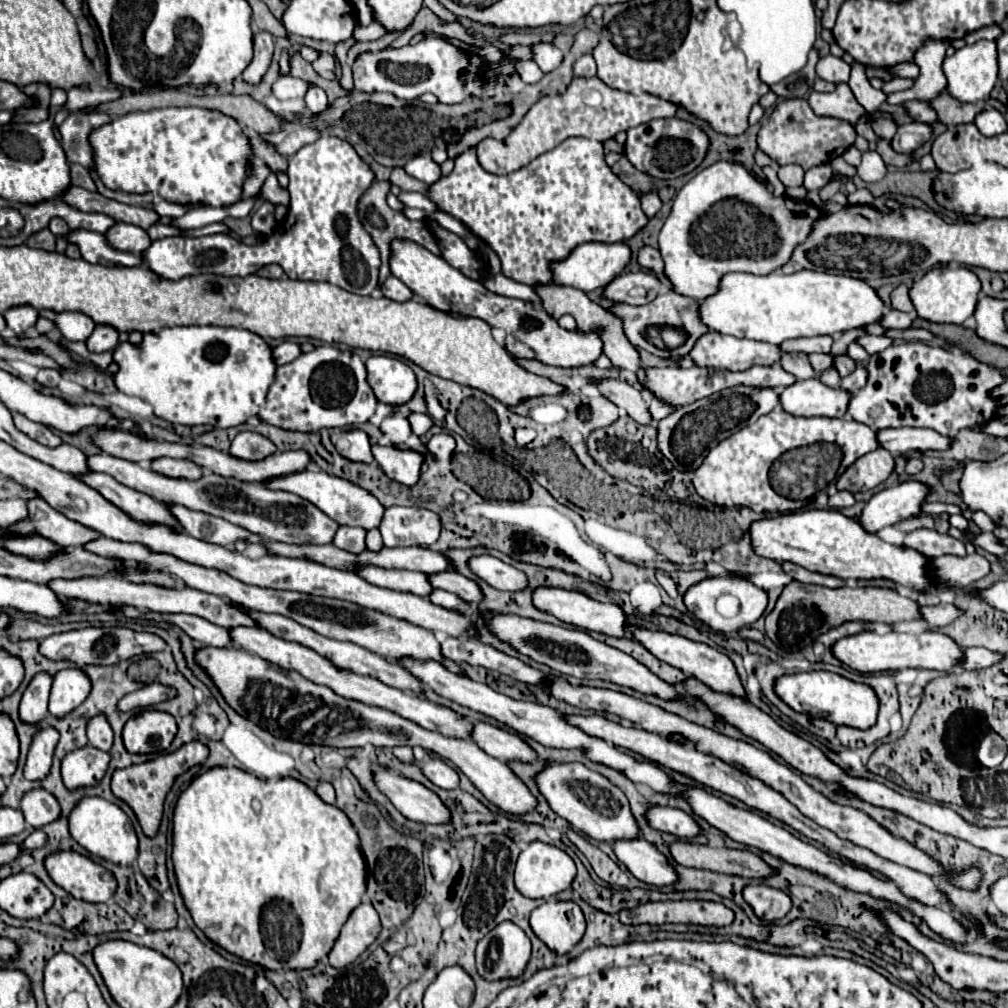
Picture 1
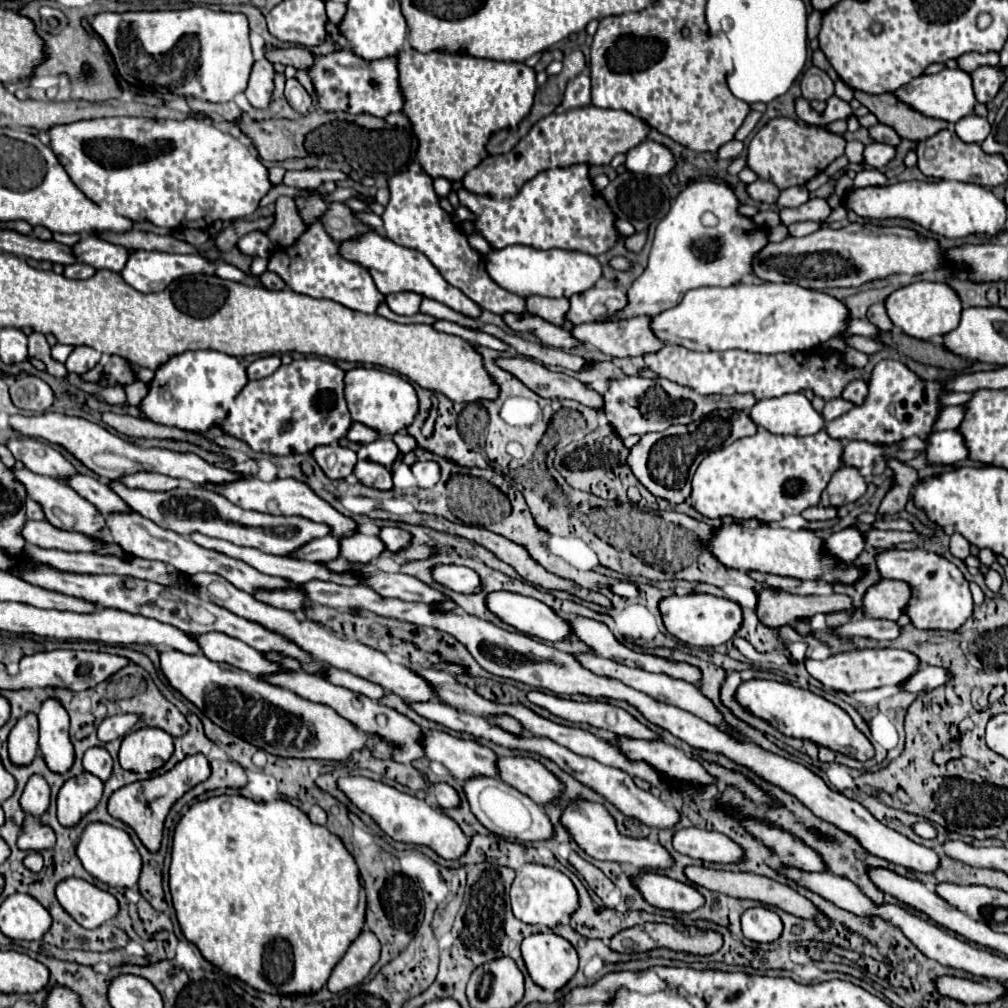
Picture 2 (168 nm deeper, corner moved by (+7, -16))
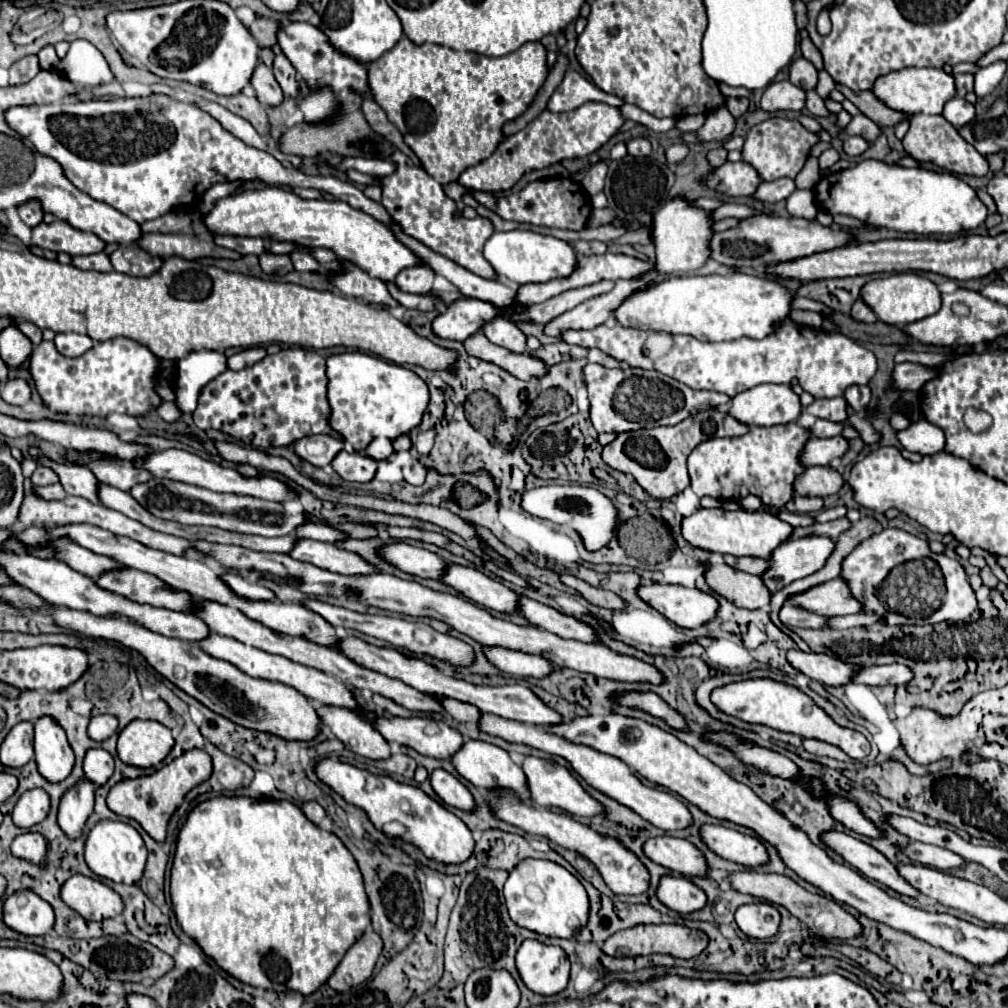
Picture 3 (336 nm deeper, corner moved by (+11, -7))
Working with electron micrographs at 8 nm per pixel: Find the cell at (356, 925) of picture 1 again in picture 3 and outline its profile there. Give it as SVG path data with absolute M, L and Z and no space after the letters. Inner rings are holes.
M369 927L345 953L341 963L335 967L333 975L329 977L329 985L335 991L345 991L367 981L373 973L377 957L381 955L383 943L381 937Z

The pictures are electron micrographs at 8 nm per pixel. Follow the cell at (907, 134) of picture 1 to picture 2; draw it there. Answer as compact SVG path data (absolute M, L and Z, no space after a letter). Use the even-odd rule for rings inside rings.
M871 142L865 146L863 150L863 162L871 168L883 168L891 158L895 156L895 148L889 144L879 144L879 142Z

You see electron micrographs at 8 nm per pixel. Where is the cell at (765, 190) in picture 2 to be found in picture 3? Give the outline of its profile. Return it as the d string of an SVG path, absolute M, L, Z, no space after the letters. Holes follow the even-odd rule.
M727 161L725 165L717 167L715 173L709 175L707 183L709 187L729 197L743 197L743 195L753 195L757 191L757 187L761 185L761 177L745 161L739 161L739 163Z

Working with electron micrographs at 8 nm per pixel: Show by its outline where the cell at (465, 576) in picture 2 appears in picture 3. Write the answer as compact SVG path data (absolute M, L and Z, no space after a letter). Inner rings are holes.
M395 543L395 545L383 547L381 555L405 573L411 573L417 577L439 579L439 581L443 579L443 575L447 573L447 567L449 567L449 563L443 561L439 555L435 555L427 549L411 547L407 543Z

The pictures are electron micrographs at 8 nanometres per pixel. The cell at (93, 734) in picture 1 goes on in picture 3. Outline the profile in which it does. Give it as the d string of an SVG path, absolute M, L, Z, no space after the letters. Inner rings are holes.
M87 749L83 759L85 779L93 781L95 785L103 785L113 775L113 757L105 749Z

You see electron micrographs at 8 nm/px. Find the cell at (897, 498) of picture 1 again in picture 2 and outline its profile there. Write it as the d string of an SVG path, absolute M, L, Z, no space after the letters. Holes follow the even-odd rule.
M845 528L841 532L831 534L829 538L825 538L823 542L823 550L837 558L843 564L851 564L863 550L863 534L859 530L853 528Z

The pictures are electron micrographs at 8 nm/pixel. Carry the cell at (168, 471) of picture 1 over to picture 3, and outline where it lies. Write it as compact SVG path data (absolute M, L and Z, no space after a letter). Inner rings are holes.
M95 461L89 465L93 475L111 487L117 487L121 491L129 491L137 483L145 483L153 479L149 471L143 471L143 467L133 463L111 463L111 461Z

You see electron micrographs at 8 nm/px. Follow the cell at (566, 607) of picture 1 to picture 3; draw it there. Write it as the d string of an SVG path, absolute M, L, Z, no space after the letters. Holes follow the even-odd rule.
M449 565L447 575L443 577L443 583L455 587L459 593L463 593L467 599L471 599L477 605L483 605L487 609L507 613L507 615L519 615L519 599L513 589L505 587L503 583L491 579L479 569L461 567L461 565Z

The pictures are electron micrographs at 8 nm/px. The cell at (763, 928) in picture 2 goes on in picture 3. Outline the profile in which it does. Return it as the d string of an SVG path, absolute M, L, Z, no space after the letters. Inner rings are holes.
M751 903L735 911L735 921L745 935L753 939L769 939L777 933L781 915L769 903Z

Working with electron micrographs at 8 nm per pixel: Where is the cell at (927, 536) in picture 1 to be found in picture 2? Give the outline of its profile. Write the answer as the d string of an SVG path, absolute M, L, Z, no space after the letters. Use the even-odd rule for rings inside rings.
M925 548L913 550L883 550L875 556L875 562L881 578L903 580L911 586L911 600L905 608L905 614L911 618L911 624L919 629L955 631L965 624L973 614L973 598L969 592L969 582L963 572L949 562L945 556L929 552ZM929 566L929 572L925 570Z

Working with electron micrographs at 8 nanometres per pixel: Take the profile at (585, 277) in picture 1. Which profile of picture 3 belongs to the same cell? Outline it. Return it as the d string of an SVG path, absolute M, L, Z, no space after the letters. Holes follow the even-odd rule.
M507 231L507 233L493 233L483 248L483 255L497 275L523 285L523 283L547 283L559 277L567 277L575 271L577 255L575 249L557 237L541 235L535 231Z

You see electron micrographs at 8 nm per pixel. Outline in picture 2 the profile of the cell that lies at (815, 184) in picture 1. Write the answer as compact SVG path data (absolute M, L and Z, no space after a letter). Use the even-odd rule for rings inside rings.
M793 186L793 188L787 188L787 190L781 190L779 198L777 198L777 206L779 208L797 208L801 206L803 202L809 200L809 192L807 188L803 186Z

